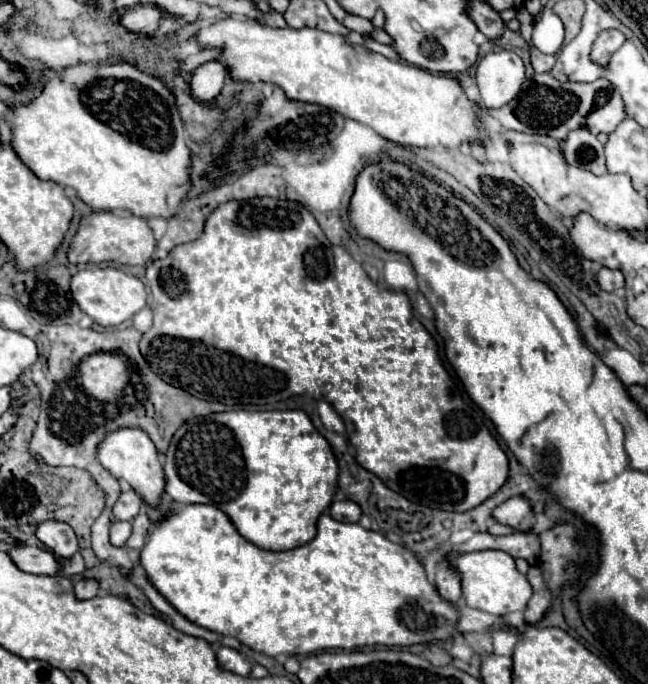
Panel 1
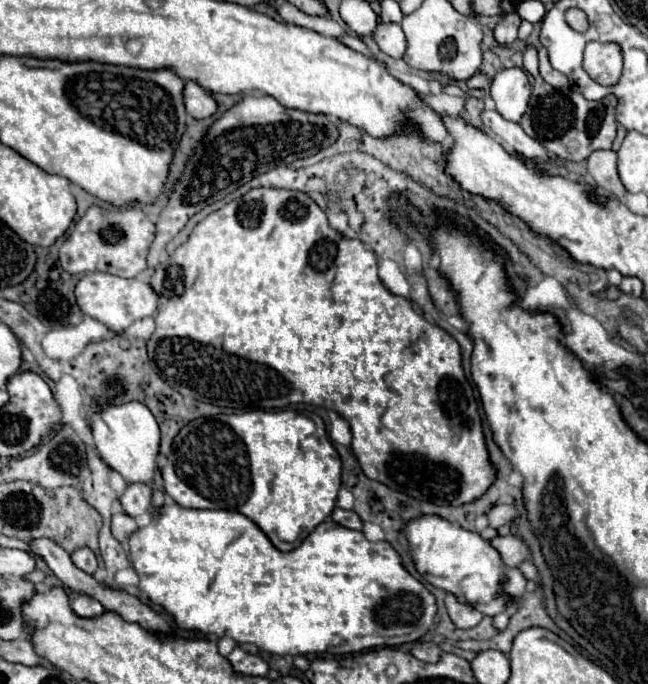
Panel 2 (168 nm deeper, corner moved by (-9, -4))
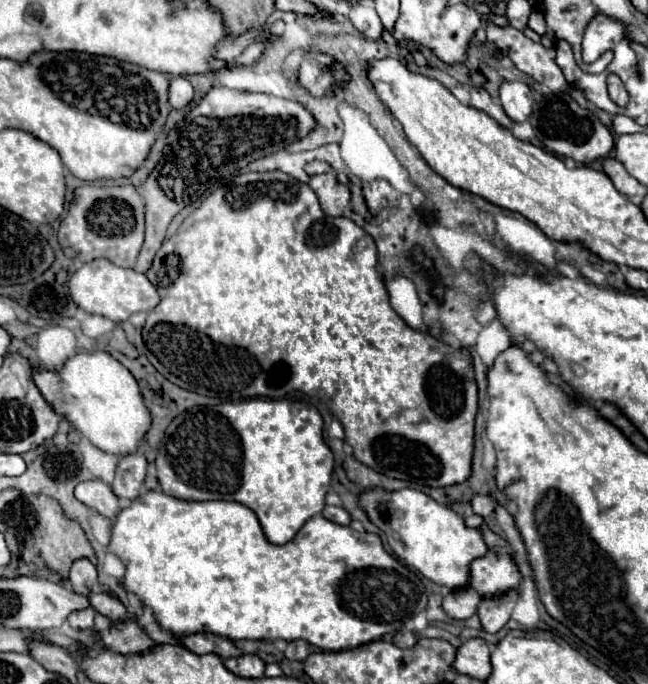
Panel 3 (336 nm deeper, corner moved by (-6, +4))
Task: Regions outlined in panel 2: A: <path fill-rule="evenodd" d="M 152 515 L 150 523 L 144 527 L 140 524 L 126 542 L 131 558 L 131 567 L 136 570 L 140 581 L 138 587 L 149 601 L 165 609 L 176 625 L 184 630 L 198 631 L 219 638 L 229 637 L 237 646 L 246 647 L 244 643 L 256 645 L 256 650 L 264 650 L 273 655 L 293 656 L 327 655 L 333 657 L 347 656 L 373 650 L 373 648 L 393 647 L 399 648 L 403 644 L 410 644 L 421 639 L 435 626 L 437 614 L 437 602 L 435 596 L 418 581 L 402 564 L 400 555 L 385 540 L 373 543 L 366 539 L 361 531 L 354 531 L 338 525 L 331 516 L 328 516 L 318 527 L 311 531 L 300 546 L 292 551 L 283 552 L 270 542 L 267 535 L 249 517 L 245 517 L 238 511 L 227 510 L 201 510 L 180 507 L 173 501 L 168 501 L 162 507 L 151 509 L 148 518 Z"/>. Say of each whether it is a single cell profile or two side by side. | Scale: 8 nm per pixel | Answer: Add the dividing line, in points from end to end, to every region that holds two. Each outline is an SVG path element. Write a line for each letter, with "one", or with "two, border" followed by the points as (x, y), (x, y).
A: one

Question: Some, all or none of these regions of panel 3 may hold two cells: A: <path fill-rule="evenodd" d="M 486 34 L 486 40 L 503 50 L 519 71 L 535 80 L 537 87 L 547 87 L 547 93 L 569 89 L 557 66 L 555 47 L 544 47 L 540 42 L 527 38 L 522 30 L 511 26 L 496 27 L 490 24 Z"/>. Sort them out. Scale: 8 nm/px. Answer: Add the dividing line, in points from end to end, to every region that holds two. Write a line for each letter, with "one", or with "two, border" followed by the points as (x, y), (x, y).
A: one

